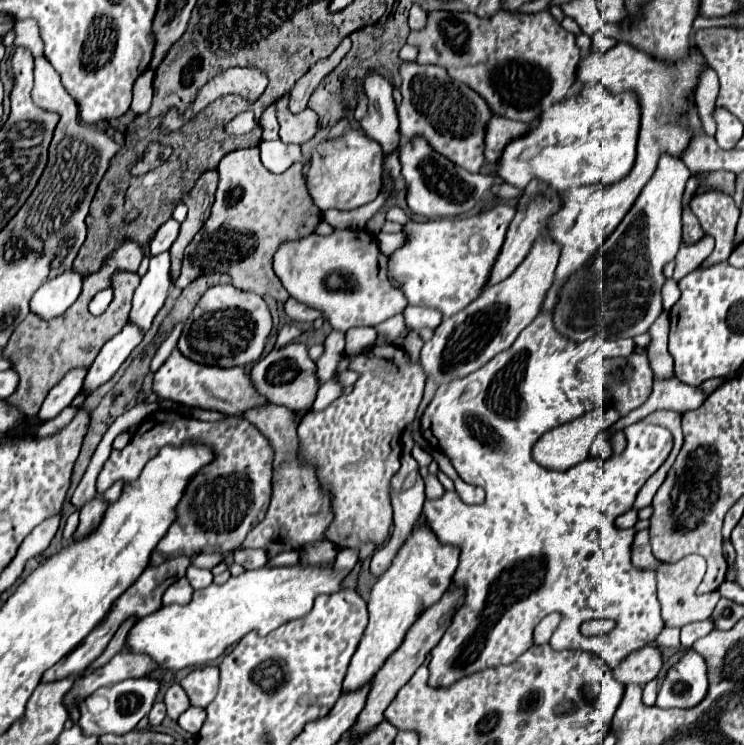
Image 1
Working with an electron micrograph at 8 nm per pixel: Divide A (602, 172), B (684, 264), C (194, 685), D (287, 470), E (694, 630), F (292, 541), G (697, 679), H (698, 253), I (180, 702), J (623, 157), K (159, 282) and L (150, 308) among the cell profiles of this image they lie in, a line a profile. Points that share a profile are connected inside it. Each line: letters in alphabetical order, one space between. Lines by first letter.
A J
B H
C
D F
E
G
I
K L

